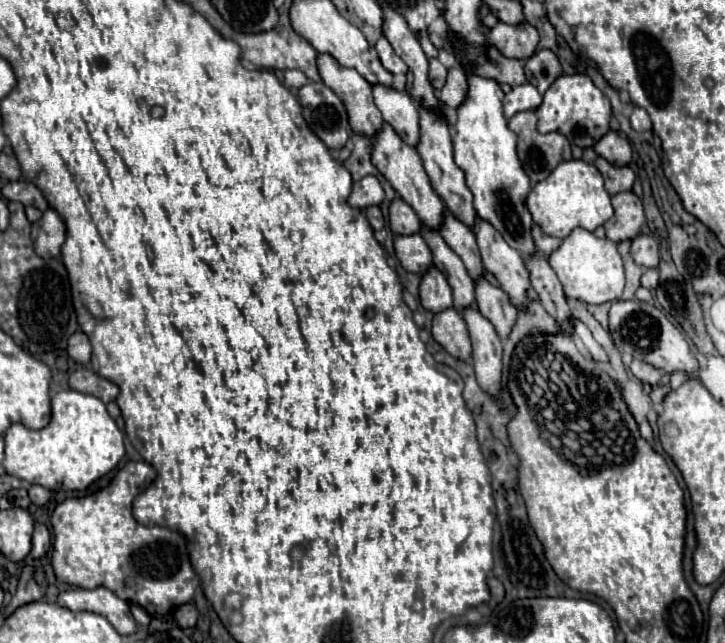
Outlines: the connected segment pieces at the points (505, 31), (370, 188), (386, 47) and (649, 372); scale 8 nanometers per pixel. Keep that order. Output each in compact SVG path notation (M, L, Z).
M498 22L488 36L488 42L500 50L506 58L518 58L518 60L528 60L538 46L538 30L530 26L528 22L524 24L506 24Z
M364 176L362 180L354 182L352 194L348 198L348 204L354 208L368 208L374 204L380 204L384 200L384 190L376 176Z
M380 38L374 48L376 48L376 52L378 52L378 58L380 58L382 66L384 66L388 72L392 72L392 74L406 74L406 72L408 72L406 64L394 54L394 50L392 50L392 46L390 46L390 42L388 42L386 38Z
M632 360L630 370L632 370L632 374L634 374L638 380L648 382L650 386L656 386L656 384L660 382L660 378L662 378L662 372L660 372L660 370L656 370L654 366L650 366L650 364L642 362L642 360Z

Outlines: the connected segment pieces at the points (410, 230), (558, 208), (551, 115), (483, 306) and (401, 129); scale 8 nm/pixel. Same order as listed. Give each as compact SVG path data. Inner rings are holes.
M394 198L390 204L390 228L396 236L400 234L416 234L420 230L422 222L412 210L410 204L406 204L402 198Z
M582 160L562 162L546 180L538 182L530 190L526 206L532 214L532 220L542 228L542 232L560 240L564 240L574 228L584 228L592 232L614 214L610 194L604 190L604 178L594 166Z
M562 74L544 94L544 102L536 110L540 132L560 132L580 148L594 146L610 130L610 102L592 84L586 74Z
M484 276L476 278L474 292L476 306L482 312L482 316L486 316L494 324L500 338L506 338L516 322L516 308L512 306L508 294L502 288L492 286Z
M370 84L372 86L372 96L382 112L384 122L388 122L404 142L416 146L420 138L420 116L418 116L418 106L410 98L406 90L396 90L392 86L384 84Z

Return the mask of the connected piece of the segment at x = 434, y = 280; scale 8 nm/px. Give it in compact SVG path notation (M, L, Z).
M430 266L422 276L420 302L430 312L442 312L452 306L452 290L446 276L436 266Z

